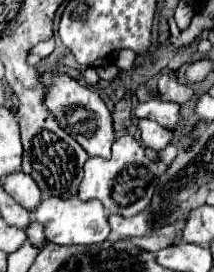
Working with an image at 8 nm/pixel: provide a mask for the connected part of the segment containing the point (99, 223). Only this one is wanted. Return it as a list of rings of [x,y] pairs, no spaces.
[[[48,197],[44,199],[38,209],[34,211],[34,219],[44,227],[46,241],[56,245],[92,245],[106,241],[110,233],[108,223],[108,211],[100,201],[80,201],[78,197],[60,199],[60,197]]]

